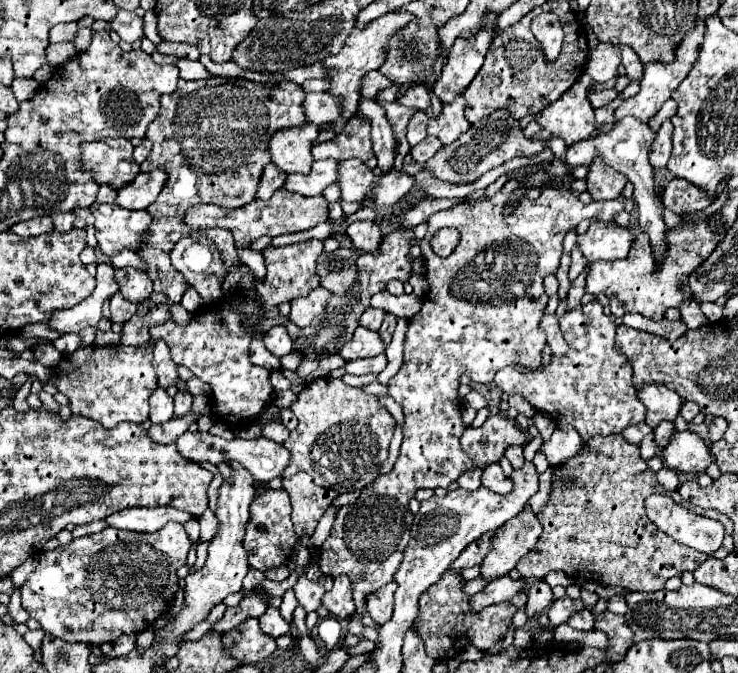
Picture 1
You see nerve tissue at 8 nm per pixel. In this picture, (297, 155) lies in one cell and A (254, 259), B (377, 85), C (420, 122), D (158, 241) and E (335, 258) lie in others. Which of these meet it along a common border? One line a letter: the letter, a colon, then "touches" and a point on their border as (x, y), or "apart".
A: apart
B: apart
C: apart
D: touches (278, 130)
E: apart

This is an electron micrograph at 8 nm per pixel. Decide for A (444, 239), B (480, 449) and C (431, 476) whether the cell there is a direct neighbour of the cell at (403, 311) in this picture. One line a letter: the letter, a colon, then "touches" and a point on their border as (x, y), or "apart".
A: apart
B: apart
C: touches (419, 309)

